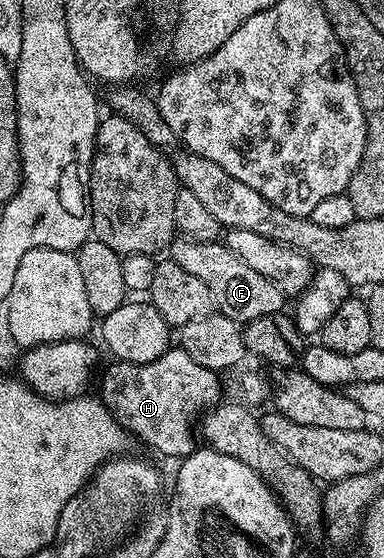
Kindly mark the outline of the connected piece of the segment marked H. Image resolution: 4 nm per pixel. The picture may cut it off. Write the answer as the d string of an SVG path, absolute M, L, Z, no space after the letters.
M180 347L168 348L155 361L131 363L118 360L112 364L103 375L99 397L119 422L128 432L167 457L184 459L191 455L197 447L193 417L198 418L221 397L218 372L198 365Z

